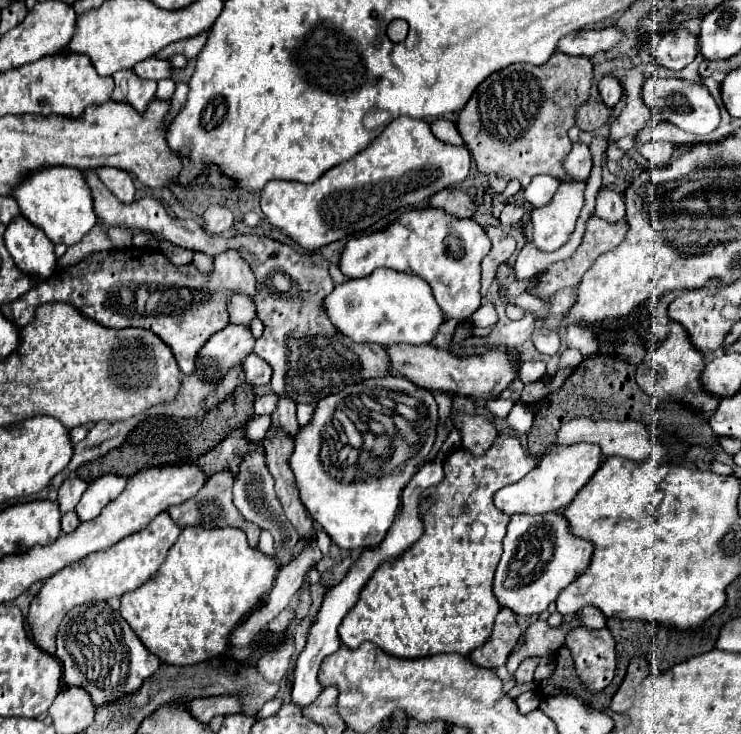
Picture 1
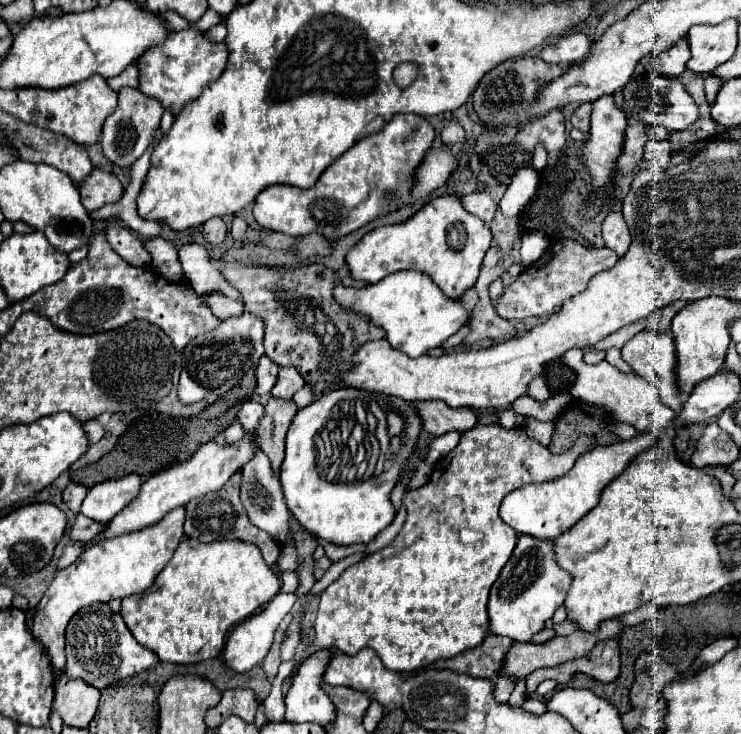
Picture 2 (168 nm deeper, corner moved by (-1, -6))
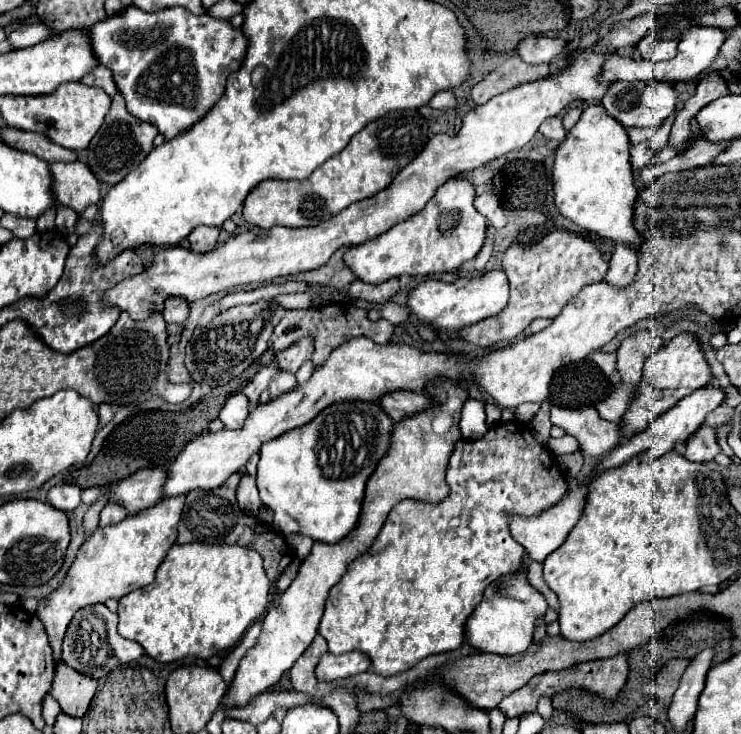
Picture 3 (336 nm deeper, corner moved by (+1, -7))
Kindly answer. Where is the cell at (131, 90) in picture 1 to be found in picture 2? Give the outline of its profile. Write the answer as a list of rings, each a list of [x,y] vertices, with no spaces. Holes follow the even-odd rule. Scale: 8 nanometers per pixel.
[[[123,89],[119,91],[119,105],[113,115],[105,119],[103,133],[101,133],[101,145],[103,145],[103,155],[117,167],[129,169],[153,143],[155,133],[159,129],[163,115],[163,107],[157,99],[151,99],[143,95],[139,89]]]

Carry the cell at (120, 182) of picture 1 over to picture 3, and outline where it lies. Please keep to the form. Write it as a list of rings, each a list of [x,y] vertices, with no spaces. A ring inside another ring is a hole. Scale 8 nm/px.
[[[53,162],[51,172],[55,178],[55,196],[63,206],[69,206],[81,214],[87,206],[101,202],[101,182],[83,162]]]

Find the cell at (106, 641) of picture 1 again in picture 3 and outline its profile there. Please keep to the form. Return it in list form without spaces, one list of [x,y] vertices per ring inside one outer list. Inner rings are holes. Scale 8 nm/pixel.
[[[93,604],[77,610],[63,640],[63,662],[95,680],[109,674],[119,664],[139,660],[143,654],[145,650],[137,642],[125,640],[117,632],[117,614],[111,612],[105,604]]]

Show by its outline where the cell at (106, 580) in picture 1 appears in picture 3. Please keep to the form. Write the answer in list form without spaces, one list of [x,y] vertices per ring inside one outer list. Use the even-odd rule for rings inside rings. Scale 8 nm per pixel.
[[[185,496],[161,500],[155,506],[147,508],[145,512],[139,512],[137,516],[127,516],[127,520],[115,526],[97,528],[83,542],[65,580],[59,584],[57,590],[45,596],[35,610],[35,616],[47,628],[49,644],[53,648],[57,664],[61,664],[61,640],[65,636],[65,628],[69,626],[69,620],[79,608],[105,602],[109,598],[119,600],[121,596],[153,582],[159,564],[163,562],[169,548],[175,544],[183,504]]]

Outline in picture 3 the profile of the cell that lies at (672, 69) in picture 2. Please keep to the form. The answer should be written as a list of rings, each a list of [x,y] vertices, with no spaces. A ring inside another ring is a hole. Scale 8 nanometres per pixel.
[[[649,32],[637,48],[641,50],[643,58],[661,62],[661,60],[671,60],[677,54],[677,40],[661,40],[655,32]]]

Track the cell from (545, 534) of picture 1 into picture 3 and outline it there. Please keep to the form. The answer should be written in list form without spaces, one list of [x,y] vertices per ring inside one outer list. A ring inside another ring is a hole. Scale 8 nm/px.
[[[521,566],[519,572],[501,576],[501,580],[495,580],[485,590],[485,596],[475,608],[473,616],[467,620],[465,628],[465,642],[473,644],[481,652],[491,654],[523,654],[533,644],[533,632],[537,628],[537,620],[545,616],[547,612],[545,596],[533,588],[527,580],[527,570]]]

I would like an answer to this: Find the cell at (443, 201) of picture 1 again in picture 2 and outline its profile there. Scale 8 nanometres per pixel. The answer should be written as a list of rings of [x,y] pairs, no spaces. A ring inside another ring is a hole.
[[[487,191],[469,193],[467,197],[461,197],[461,201],[463,201],[463,207],[465,207],[469,213],[477,215],[477,217],[483,219],[485,223],[489,223],[489,221],[495,217],[497,209],[499,209],[497,203],[493,201],[493,197],[491,197]]]

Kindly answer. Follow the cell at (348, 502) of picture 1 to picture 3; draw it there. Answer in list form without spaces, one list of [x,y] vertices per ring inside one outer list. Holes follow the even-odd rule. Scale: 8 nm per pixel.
[[[335,402],[329,408],[321,410],[315,420],[311,420],[305,426],[293,428],[285,434],[281,434],[275,440],[269,440],[261,448],[261,460],[259,460],[259,474],[257,474],[257,488],[261,502],[269,506],[275,512],[275,530],[279,534],[303,534],[317,542],[329,542],[335,544],[337,540],[343,540],[357,528],[357,520],[361,514],[361,504],[365,496],[365,484],[375,472],[379,460],[389,452],[391,446],[391,432],[393,432],[393,420],[381,412],[381,406],[377,402]],[[321,468],[341,468],[337,476],[325,476]]]

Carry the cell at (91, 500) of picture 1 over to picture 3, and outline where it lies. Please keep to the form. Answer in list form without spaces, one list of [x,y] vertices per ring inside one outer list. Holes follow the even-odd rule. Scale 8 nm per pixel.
[[[143,468],[119,482],[93,486],[83,490],[81,498],[87,506],[93,506],[99,498],[107,498],[107,504],[117,504],[127,510],[127,514],[137,514],[153,506],[161,496],[161,484],[165,480],[163,468]]]

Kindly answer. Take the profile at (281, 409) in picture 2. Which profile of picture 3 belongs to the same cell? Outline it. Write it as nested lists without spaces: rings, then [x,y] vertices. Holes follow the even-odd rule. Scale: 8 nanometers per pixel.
[[[279,370],[279,372],[275,374],[275,378],[271,380],[269,388],[261,394],[261,400],[259,400],[259,402],[261,402],[261,404],[267,404],[267,402],[271,402],[273,398],[281,396],[281,394],[292,390],[295,386],[297,386],[296,377]]]

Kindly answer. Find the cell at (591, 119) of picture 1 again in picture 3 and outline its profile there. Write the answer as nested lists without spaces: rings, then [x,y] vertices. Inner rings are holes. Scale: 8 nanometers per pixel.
[[[573,106],[573,108],[569,108],[569,110],[565,112],[565,116],[563,116],[563,126],[565,126],[565,130],[571,130],[573,124],[577,124],[581,112],[583,112],[583,108],[579,108],[579,106]]]

